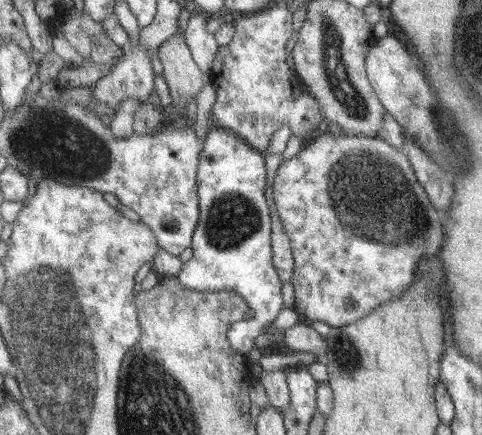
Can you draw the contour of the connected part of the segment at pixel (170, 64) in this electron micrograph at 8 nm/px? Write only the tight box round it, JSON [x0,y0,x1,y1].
[157,32,211,118]

